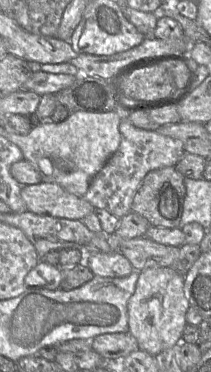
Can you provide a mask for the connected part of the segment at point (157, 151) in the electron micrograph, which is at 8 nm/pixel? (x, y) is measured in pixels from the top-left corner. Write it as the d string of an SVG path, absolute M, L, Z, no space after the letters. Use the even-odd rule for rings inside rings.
M122 114L122 120L119 125L121 141L116 152L107 161L105 166L93 178L84 198L94 207L105 209L117 218L122 218L132 211L134 196L143 181L144 177L150 171L174 167L185 154L181 141L171 137L135 127L129 120L128 114Z

